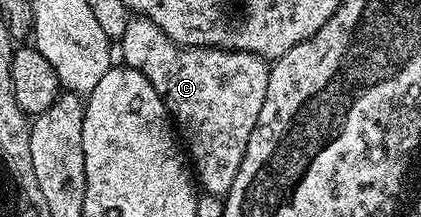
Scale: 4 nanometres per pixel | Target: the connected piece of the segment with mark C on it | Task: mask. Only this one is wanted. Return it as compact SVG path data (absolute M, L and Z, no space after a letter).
M141 17L129 20L120 46L121 62L144 73L156 93L160 93L177 134L188 152L193 174L201 190L207 195L226 196L232 189L232 181L236 181L236 173L240 173L240 161L244 161L248 137L252 137L256 117L260 117L260 105L264 105L264 93L268 93L270 63L247 51L225 51L223 47L181 47L171 41L155 23Z

